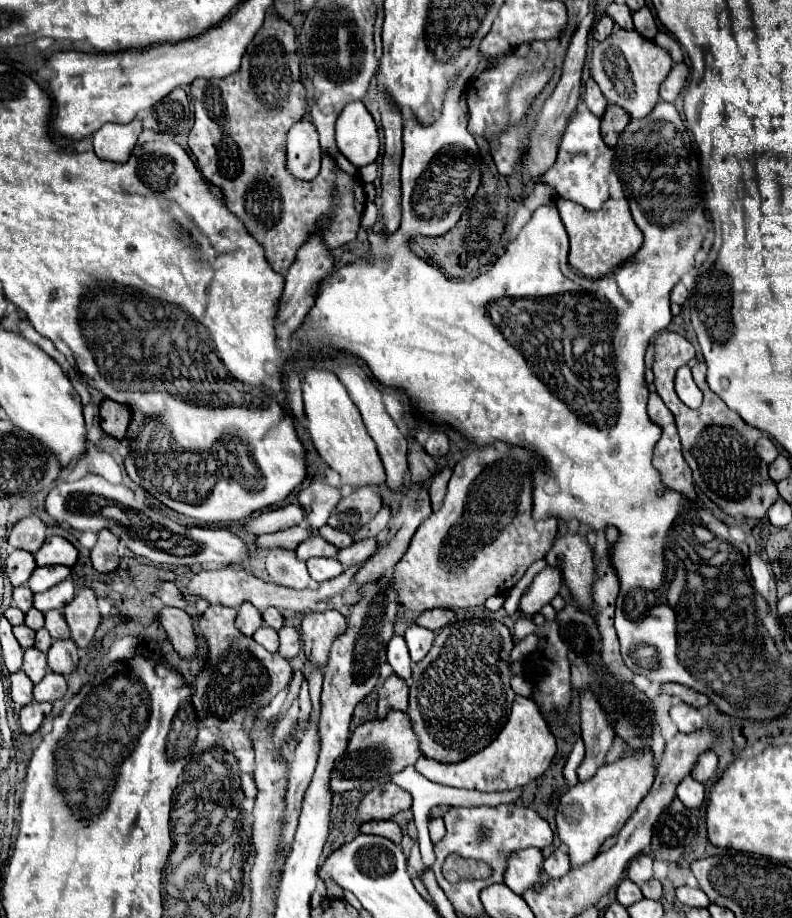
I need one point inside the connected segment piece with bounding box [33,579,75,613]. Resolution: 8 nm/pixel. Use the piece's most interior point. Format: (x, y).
(56, 597)

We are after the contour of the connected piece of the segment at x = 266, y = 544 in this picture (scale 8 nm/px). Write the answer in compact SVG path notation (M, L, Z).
M297 525L297 527L289 527L285 531L277 531L277 533L269 533L269 535L259 535L255 539L255 545L259 549L271 549L271 547L295 549L309 535L315 535L315 533L309 531L305 525Z

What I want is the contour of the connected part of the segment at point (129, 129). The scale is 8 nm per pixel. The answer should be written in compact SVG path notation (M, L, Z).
M135 117L127 125L115 125L105 123L95 135L93 135L93 151L99 159L125 163L129 159L131 149L137 143L137 137L141 133L141 119Z

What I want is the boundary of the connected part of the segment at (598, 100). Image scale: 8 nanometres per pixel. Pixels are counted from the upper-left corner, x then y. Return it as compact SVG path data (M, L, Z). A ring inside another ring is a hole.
M589 79L589 81L585 83L585 95L583 95L583 99L585 99L585 103L587 103L589 111L591 111L591 113L595 113L597 117L601 117L601 115L605 113L607 99L603 97L601 89L597 87L597 83L595 83L593 79Z

